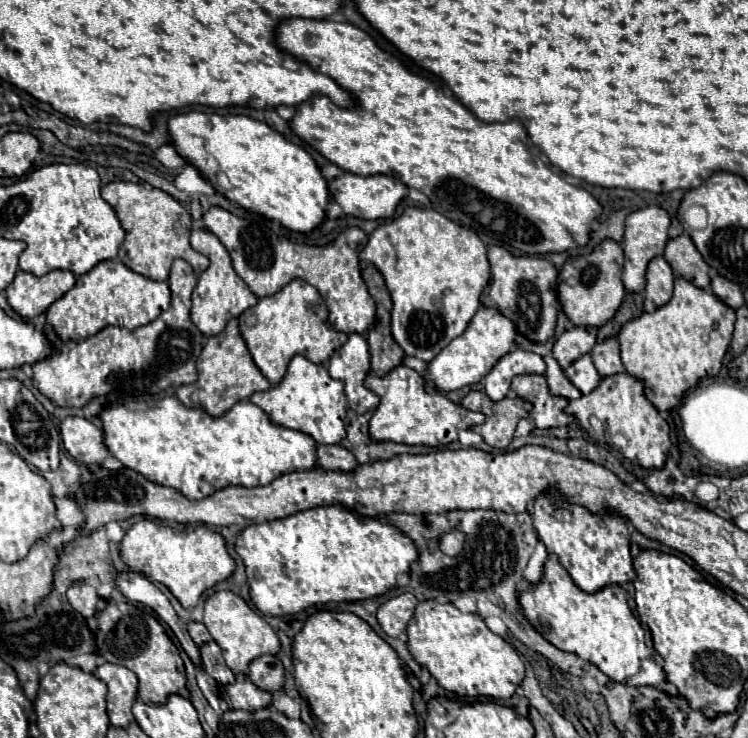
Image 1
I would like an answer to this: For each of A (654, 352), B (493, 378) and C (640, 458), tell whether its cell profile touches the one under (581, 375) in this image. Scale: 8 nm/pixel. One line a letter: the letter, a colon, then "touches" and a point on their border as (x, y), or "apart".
A: apart
B: apart
C: touches (577, 387)

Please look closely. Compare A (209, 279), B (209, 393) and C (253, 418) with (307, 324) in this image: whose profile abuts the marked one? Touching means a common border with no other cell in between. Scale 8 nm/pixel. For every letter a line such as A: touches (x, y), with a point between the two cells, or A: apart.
A: touches (247, 308)
B: touches (251, 355)
C: apart

